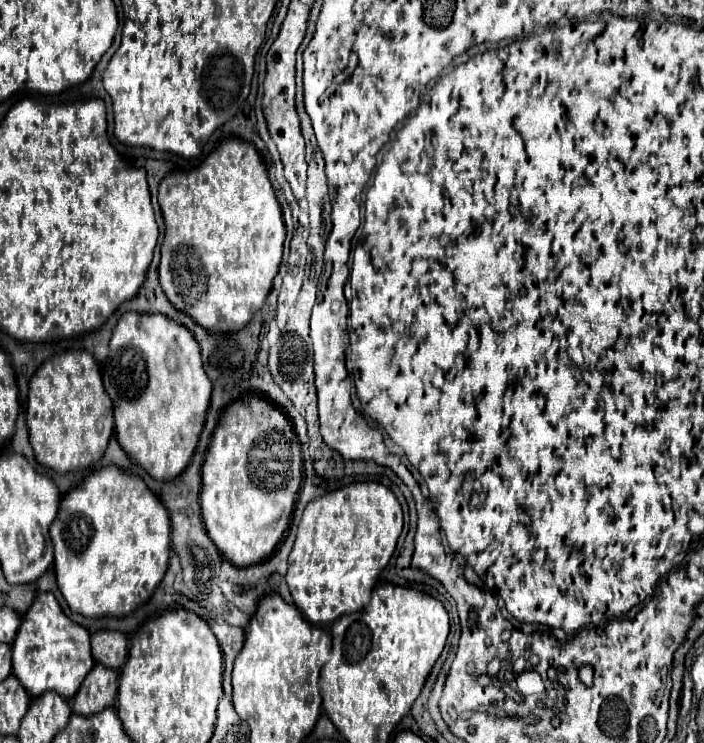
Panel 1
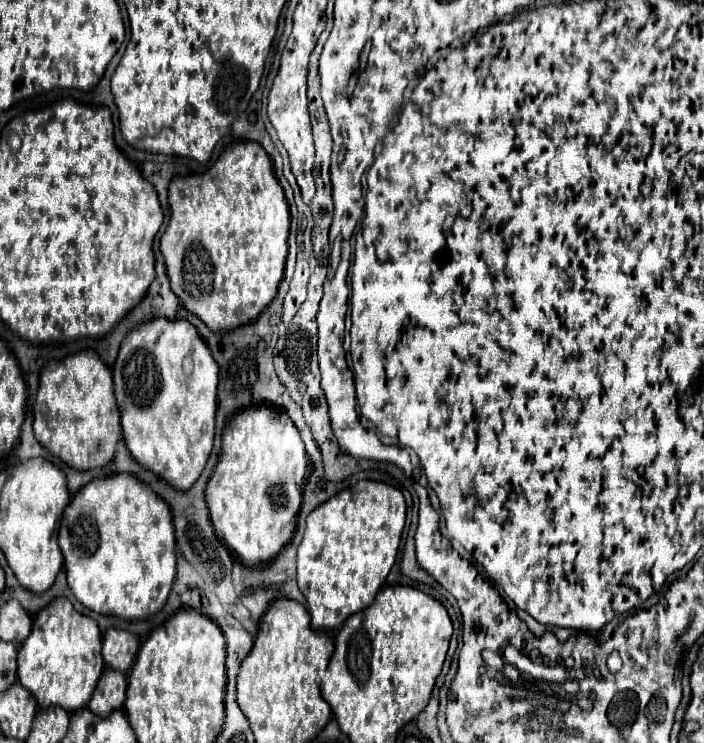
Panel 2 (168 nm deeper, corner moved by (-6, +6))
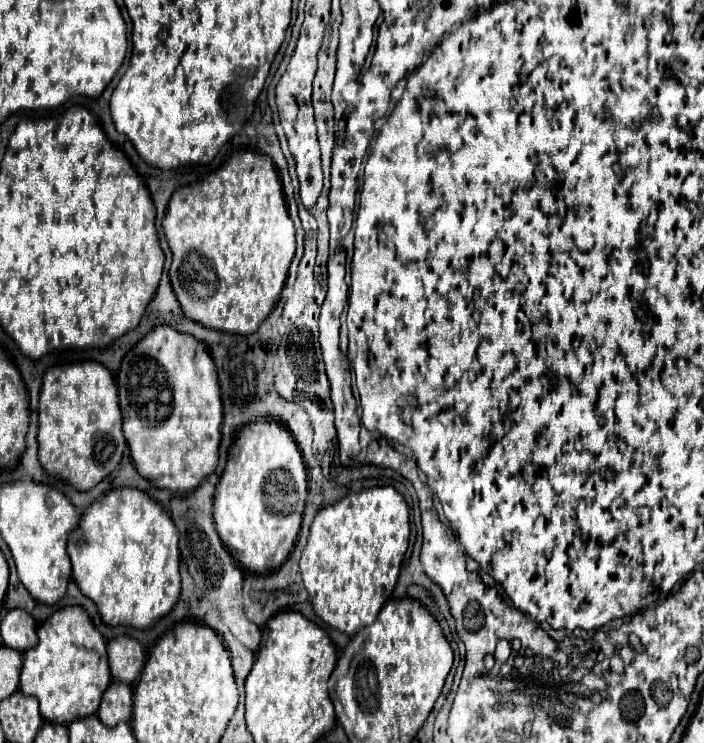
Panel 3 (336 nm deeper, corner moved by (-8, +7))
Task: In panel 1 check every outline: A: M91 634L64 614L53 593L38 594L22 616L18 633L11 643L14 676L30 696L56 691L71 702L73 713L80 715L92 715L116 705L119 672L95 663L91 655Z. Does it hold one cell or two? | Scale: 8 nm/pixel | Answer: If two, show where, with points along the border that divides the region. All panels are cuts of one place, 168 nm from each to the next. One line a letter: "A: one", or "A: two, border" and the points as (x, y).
A: two, border (95, 663), (85, 674), (74, 696), (69, 700)

